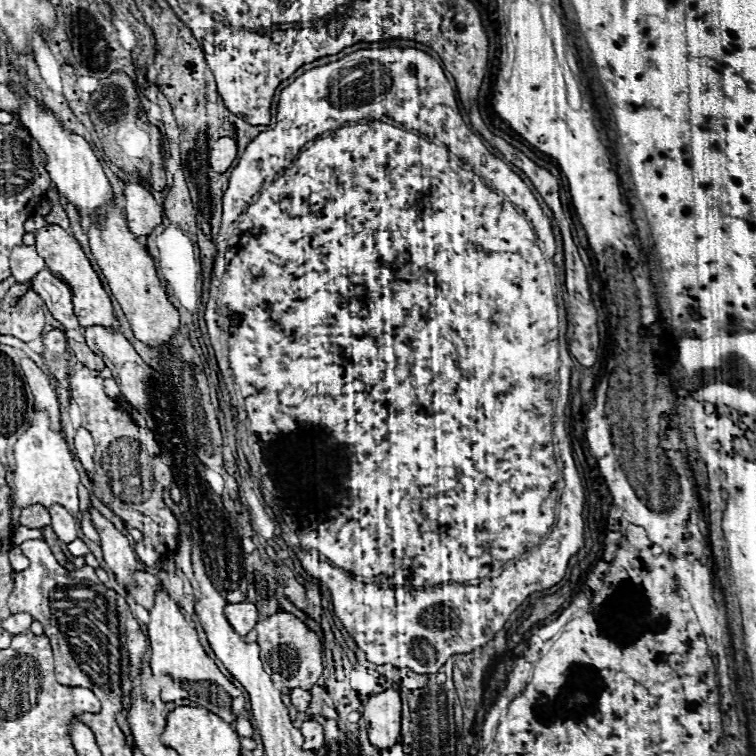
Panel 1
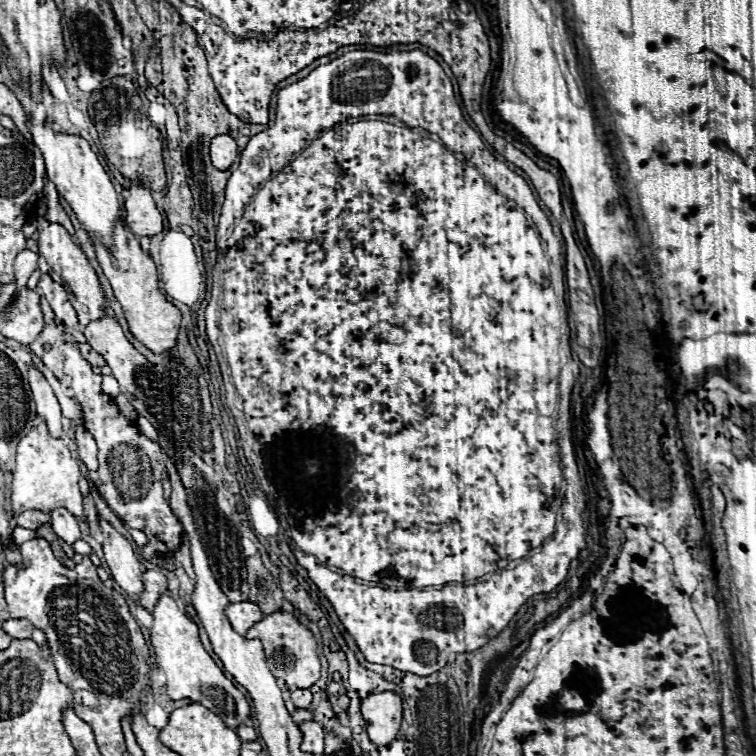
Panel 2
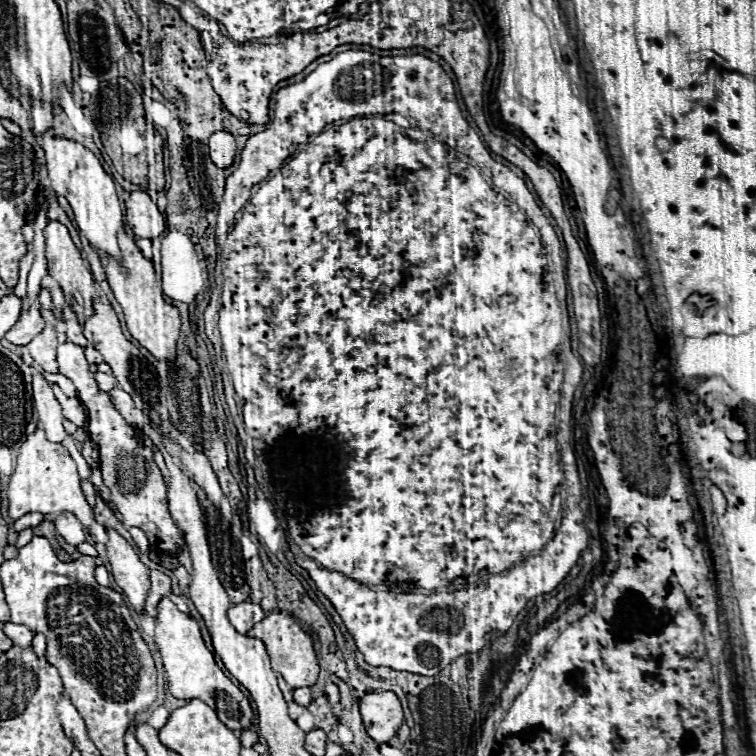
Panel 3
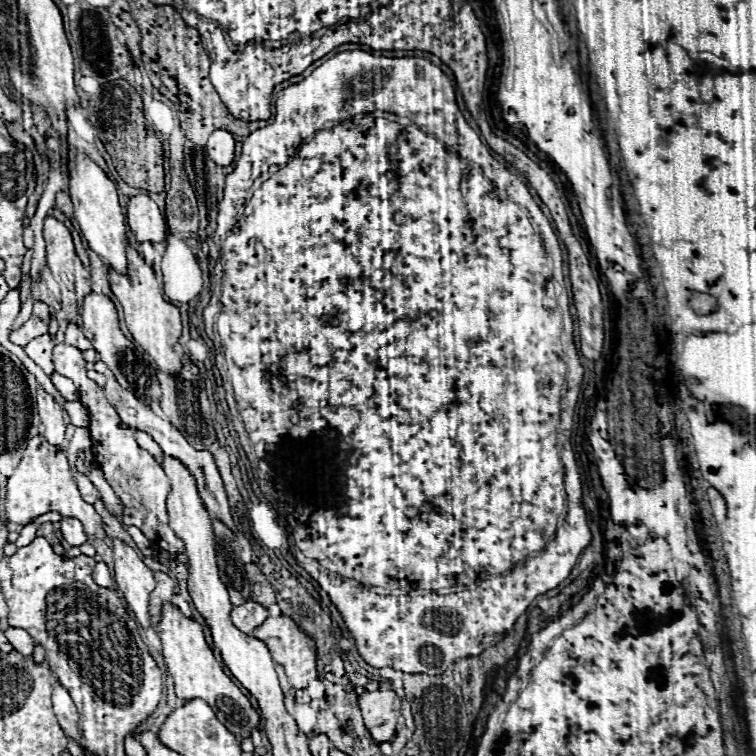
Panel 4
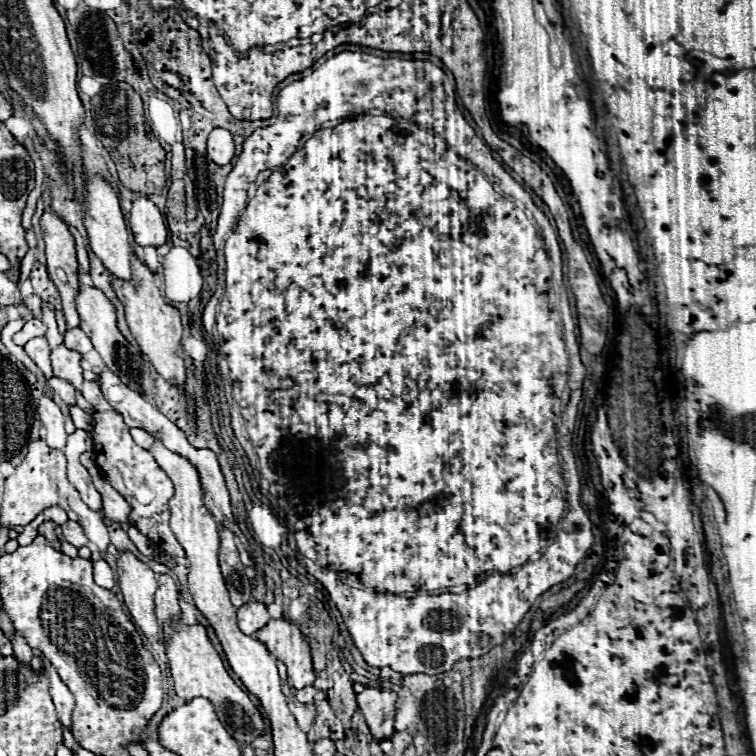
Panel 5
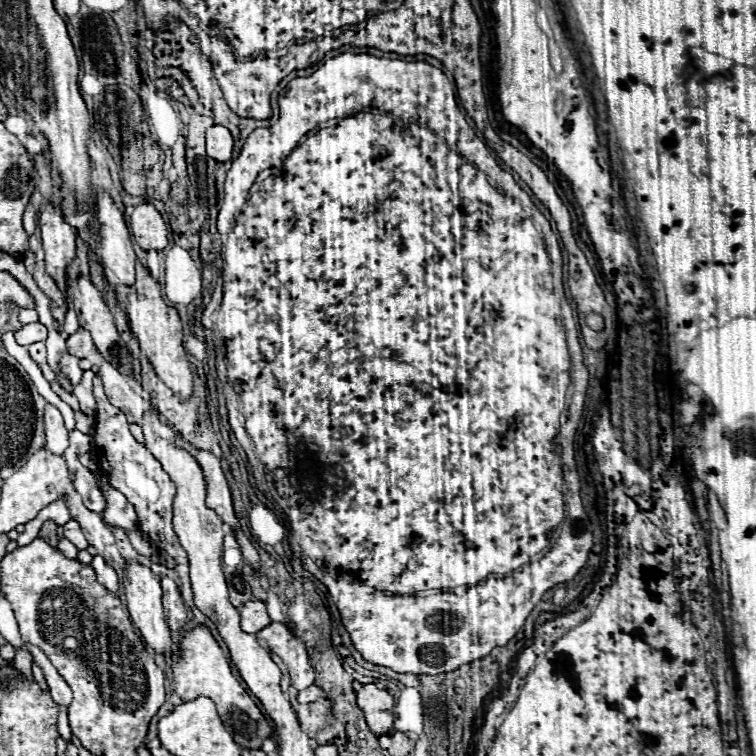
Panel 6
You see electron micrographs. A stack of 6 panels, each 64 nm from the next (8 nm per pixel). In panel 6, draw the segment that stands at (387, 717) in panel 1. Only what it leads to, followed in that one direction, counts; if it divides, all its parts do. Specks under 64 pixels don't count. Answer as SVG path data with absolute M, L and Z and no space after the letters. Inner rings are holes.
M364 684L362 690L358 690L358 706L364 710L366 722L376 736L392 732L392 722L394 722L392 694L376 688L374 684Z

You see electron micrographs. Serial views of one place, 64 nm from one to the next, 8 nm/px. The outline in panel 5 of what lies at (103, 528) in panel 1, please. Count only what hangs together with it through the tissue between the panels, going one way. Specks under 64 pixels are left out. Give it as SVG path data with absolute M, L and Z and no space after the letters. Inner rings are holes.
M118 552L118 586L134 624L154 640L162 640L162 626L154 616L154 592L158 590L156 574L130 552Z

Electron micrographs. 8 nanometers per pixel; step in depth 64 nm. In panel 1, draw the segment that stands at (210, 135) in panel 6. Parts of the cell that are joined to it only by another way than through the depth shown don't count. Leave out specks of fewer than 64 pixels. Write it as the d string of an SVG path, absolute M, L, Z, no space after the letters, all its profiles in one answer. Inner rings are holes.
M220 138L210 152L210 164L214 172L224 174L234 160L236 160L236 142L232 138Z

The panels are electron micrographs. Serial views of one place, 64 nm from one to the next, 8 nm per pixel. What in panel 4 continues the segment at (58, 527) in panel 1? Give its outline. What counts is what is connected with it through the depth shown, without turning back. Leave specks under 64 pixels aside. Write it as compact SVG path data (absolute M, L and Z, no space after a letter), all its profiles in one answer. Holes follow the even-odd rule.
M62 518L60 532L70 546L82 546L86 542L86 534L82 530L82 524L76 518Z

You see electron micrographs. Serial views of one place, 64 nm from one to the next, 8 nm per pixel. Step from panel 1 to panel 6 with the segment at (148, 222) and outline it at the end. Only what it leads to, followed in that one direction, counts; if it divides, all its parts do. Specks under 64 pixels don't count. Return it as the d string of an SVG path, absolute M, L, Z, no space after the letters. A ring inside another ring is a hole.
M142 202L134 206L134 212L130 216L130 226L134 240L144 250L162 250L168 244L168 228L162 218L162 214L150 204Z

